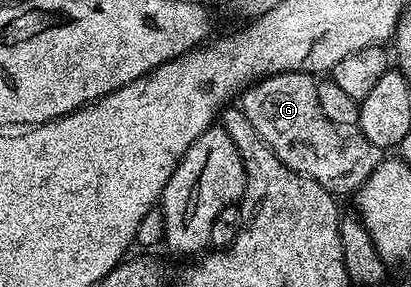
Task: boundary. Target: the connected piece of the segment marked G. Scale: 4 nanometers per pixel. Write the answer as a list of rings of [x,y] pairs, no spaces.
[[[291,70],[285,74],[272,74],[268,78],[261,78],[259,82],[253,82],[243,94],[239,95],[238,106],[243,110],[246,120],[262,136],[264,143],[271,148],[274,156],[282,160],[286,168],[322,184],[333,196],[340,194],[351,195],[359,191],[360,185],[364,183],[374,168],[384,161],[385,151],[378,149],[370,140],[353,136],[347,138],[345,131],[339,126],[335,126],[322,112],[322,104],[318,104],[318,88],[316,87],[317,79],[310,74],[302,74],[298,70]]]

